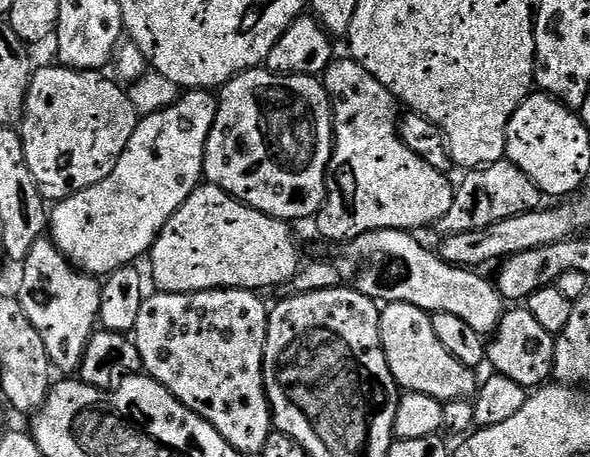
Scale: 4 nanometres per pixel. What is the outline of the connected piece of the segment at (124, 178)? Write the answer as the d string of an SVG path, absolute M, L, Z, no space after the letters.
M189 90L174 104L150 116L138 119L137 129L123 154L117 159L113 173L103 182L82 192L56 201L51 208L51 239L68 260L88 272L103 278L116 269L130 267L144 257L163 226L187 202L189 195L199 187L205 174L205 151L211 130L215 126L219 100L209 90Z

